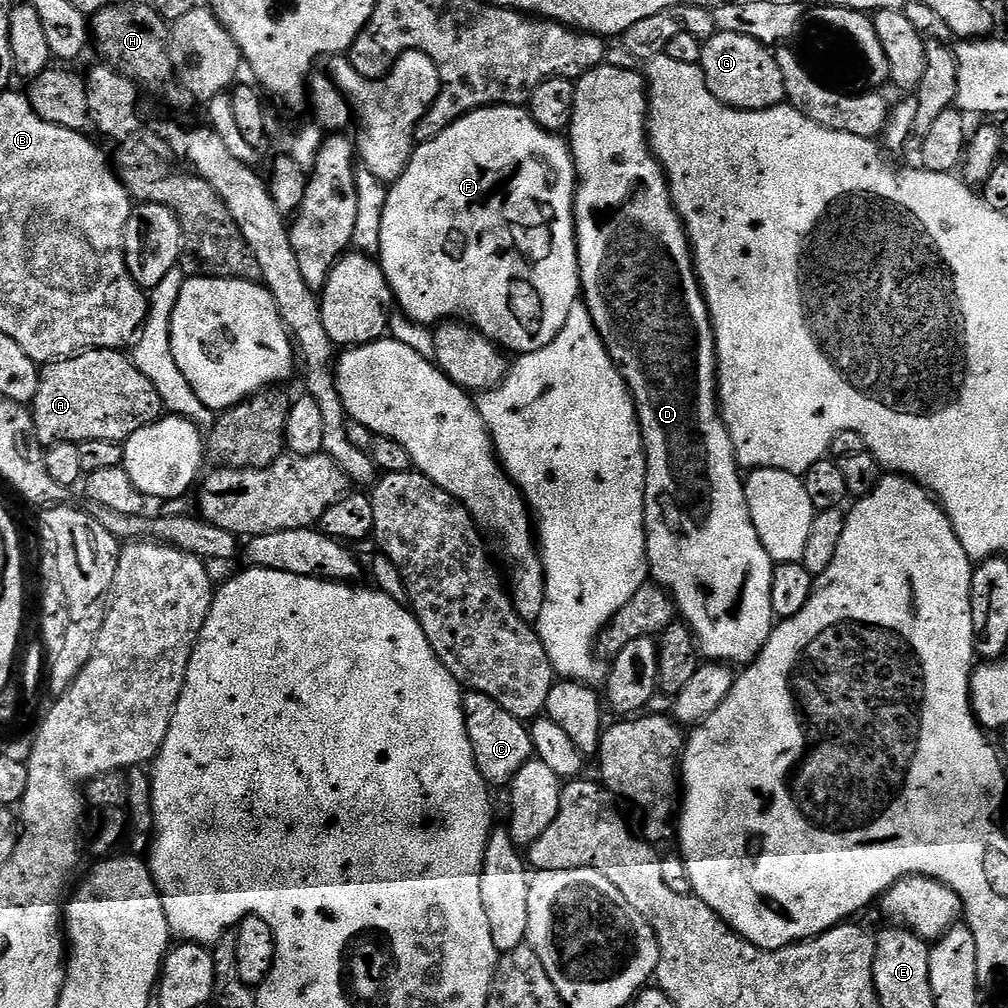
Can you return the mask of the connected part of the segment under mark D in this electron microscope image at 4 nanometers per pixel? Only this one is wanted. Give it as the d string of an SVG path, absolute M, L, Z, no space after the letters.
M601 66L590 70L585 76L575 81L576 101L574 102L574 114L572 115L572 126L568 129L566 136L570 141L572 150L572 161L576 168L576 253L578 254L578 266L580 267L580 291L582 293L582 303L588 309L589 318L594 322L610 358L616 364L617 370L622 374L622 378L628 383L628 391L632 394L632 401L636 403L636 417L640 423L640 433L644 439L644 457L648 463L648 473L646 474L646 486L644 487L644 533L648 539L648 566L650 576L655 583L665 589L669 596L676 602L679 615L683 617L692 633L696 635L696 643L703 655L712 662L723 662L729 666L747 666L756 659L764 649L764 643L770 638L774 627L774 617L770 606L770 582L772 581L773 562L766 554L762 542L758 538L758 530L754 530L754 522L750 518L750 510L746 506L746 494L744 493L744 480L742 479L742 469L736 462L736 447L732 445L732 439L728 433L728 428L724 425L724 417L720 414L720 402L718 399L718 373L716 370L716 335L712 329L712 315L708 312L708 304L704 301L704 291L700 289L700 279L696 276L696 261L692 255L692 245L688 243L688 229L685 221L680 221L680 216L676 213L676 208L672 205L672 192L668 189L669 177L665 169L660 167L659 160L652 154L648 142L648 93L646 91L646 80L643 75L631 72L628 68L608 68Z

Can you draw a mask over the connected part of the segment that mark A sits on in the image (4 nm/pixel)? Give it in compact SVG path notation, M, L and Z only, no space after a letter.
M115 348L81 350L74 356L66 356L43 365L39 369L39 375L40 385L30 403L30 411L41 445L60 444L63 440L79 445L83 440L123 442L130 438L130 434L161 419L162 405L158 390L154 390L150 378L146 378L146 374L142 374L134 366L131 355Z

